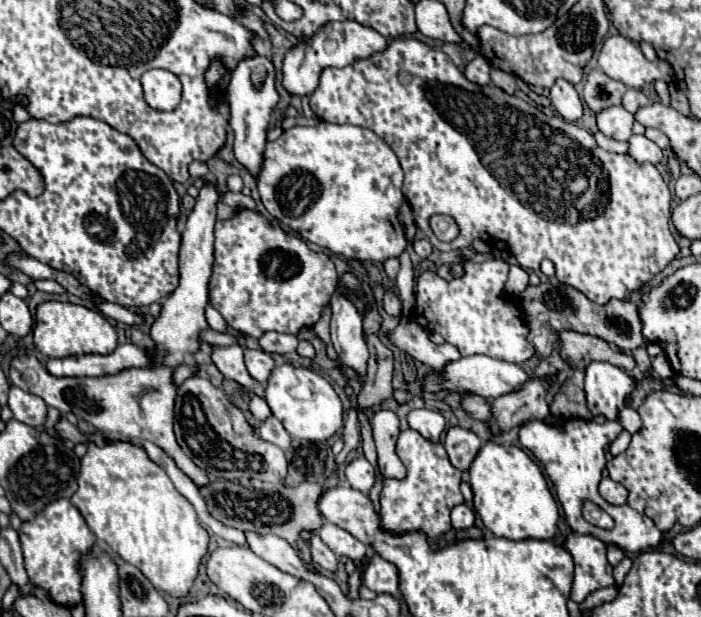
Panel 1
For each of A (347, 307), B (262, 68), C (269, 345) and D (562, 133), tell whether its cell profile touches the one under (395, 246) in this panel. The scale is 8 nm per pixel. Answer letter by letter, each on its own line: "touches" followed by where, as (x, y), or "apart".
A: apart
B: touches (262, 160)
C: apart
D: touches (383, 140)

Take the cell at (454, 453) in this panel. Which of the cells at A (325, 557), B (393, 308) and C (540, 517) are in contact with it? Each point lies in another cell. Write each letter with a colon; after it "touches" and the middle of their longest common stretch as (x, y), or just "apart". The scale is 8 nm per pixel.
A: apart
B: apart
C: touches (474, 458)

